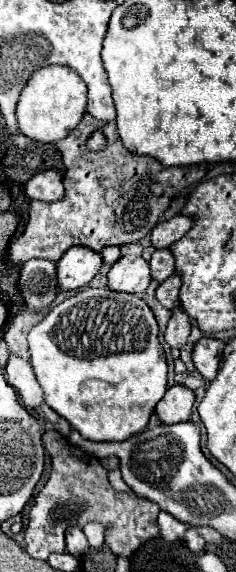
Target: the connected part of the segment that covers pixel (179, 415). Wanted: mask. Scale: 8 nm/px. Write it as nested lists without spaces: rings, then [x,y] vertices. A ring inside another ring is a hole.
[[[174,384],[156,404],[156,414],[164,424],[188,422],[192,406],[194,406],[194,392],[182,384]]]

